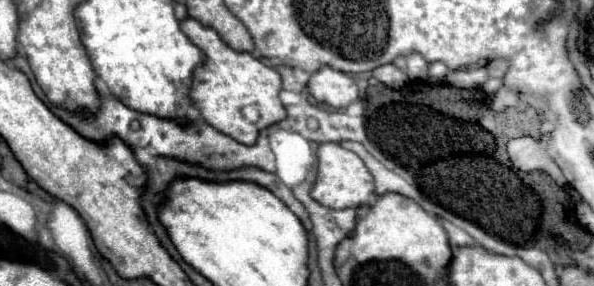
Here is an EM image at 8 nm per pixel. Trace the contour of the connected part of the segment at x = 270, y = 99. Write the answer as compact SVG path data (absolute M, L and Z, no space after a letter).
M191 17L181 23L181 29L207 55L207 61L195 71L191 99L211 127L243 145L253 145L259 131L285 119L285 107L279 101L281 75L273 67L267 67L251 53L231 49L211 27L203 27Z

